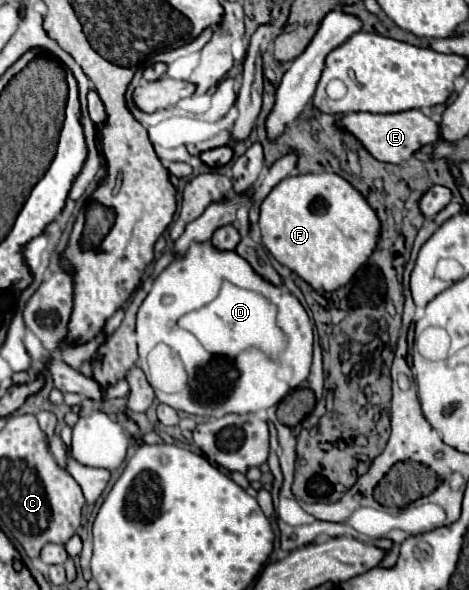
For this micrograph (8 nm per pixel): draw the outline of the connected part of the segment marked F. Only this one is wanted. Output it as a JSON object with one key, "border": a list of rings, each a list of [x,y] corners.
{"border":[[[306,173],[282,179],[260,207],[262,243],[272,257],[298,273],[316,291],[346,285],[366,263],[378,241],[378,219],[346,179],[334,173]]]}

